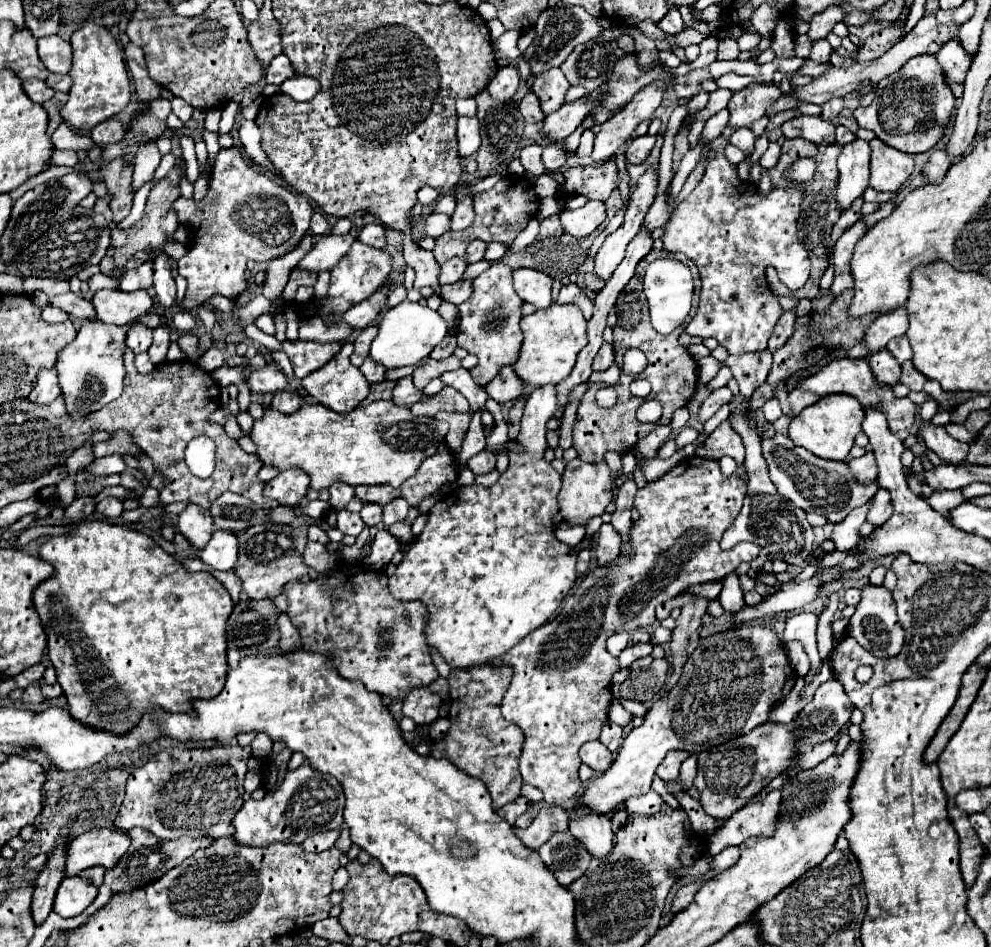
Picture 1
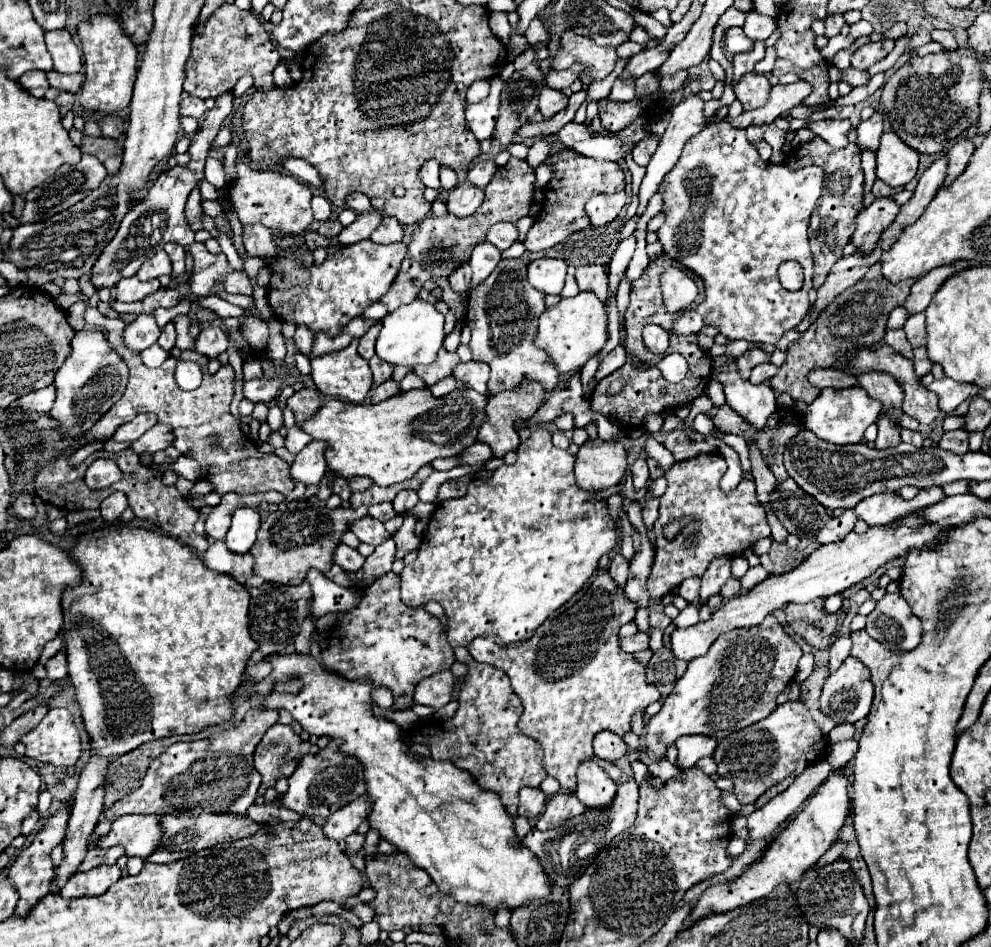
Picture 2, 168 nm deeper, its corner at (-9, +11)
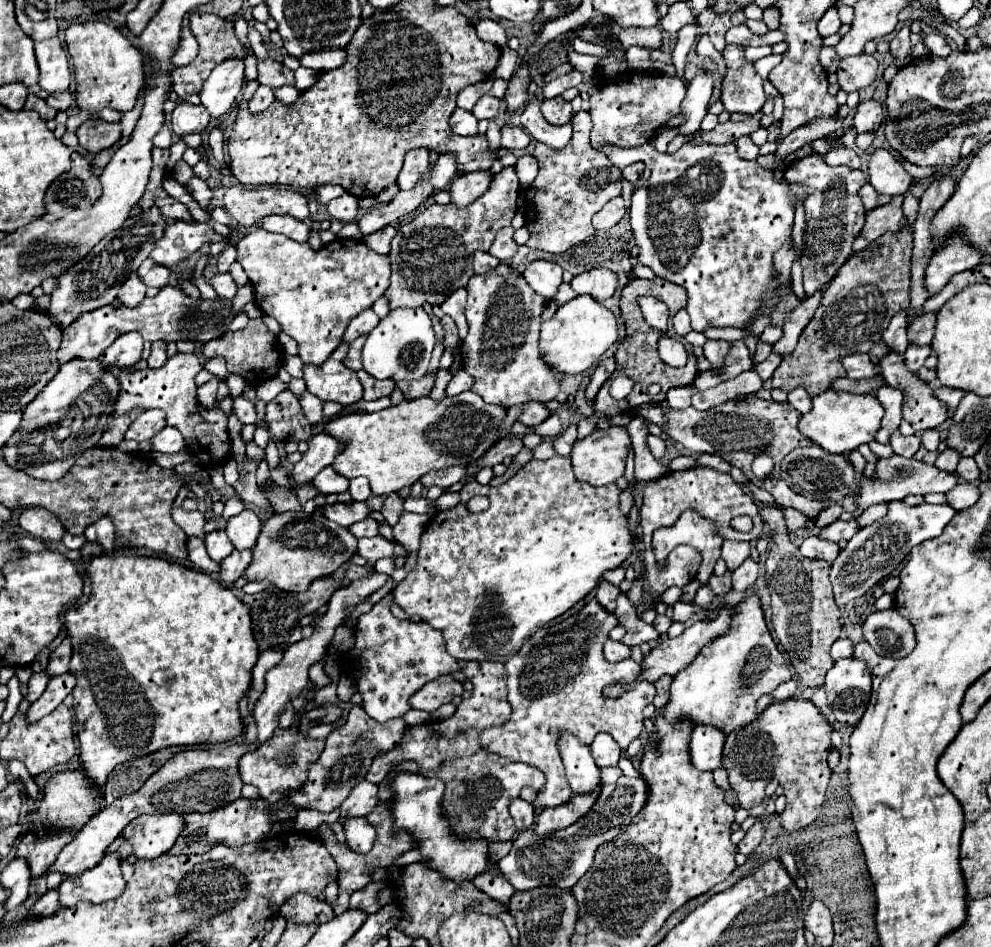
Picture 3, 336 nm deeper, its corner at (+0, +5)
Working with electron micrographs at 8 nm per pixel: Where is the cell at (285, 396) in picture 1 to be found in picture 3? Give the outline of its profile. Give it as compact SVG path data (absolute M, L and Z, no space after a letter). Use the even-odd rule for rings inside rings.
M291 390L281 392L267 404L265 422L275 440L309 440L311 424L307 422L297 396Z

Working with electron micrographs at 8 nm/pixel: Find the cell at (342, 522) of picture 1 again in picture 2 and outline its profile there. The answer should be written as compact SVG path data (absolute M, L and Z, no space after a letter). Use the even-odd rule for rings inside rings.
M370 516L354 522L352 532L358 536L360 542L366 542L366 544L372 544L372 546L378 546L378 544L382 544L382 540L390 538L390 532L384 528L384 524L370 518Z

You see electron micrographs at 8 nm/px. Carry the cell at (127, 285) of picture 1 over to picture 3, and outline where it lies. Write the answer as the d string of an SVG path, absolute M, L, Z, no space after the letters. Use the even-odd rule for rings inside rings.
M157 264L157 266L151 266L151 268L141 266L141 268L137 270L137 274L139 274L139 278L143 280L143 284L163 288L163 286L169 282L169 274L171 274L171 270L165 268L165 266L159 266L159 264Z

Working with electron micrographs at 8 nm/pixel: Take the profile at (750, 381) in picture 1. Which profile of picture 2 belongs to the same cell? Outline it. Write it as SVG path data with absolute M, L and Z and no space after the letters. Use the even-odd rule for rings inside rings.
M766 362L766 364L758 364L758 366L752 368L750 382L752 382L752 384L762 384L762 382L770 380L776 372L778 372L778 368L776 368L774 364L770 364L770 362Z

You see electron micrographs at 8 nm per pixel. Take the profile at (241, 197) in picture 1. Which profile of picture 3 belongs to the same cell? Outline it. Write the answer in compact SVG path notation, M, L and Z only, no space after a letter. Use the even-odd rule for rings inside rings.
M231 186L225 192L225 210L237 226L255 226L265 216L293 216L305 220L309 216L307 198L285 186L243 188Z

